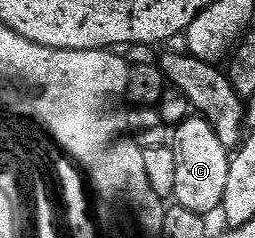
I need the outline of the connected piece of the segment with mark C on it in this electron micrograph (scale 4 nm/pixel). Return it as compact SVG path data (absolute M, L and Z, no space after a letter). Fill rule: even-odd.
M200 116L184 120L172 134L172 145L176 152L176 192L173 201L203 216L221 211L224 200L224 183L228 180L231 151L220 144L220 136Z

